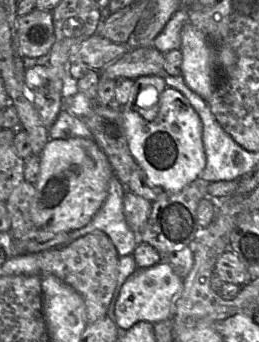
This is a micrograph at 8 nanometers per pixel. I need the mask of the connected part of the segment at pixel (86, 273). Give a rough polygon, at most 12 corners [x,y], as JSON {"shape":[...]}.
{"shape":[[95,230],[36,255],[82,296],[88,324],[106,317],[120,260]]}

